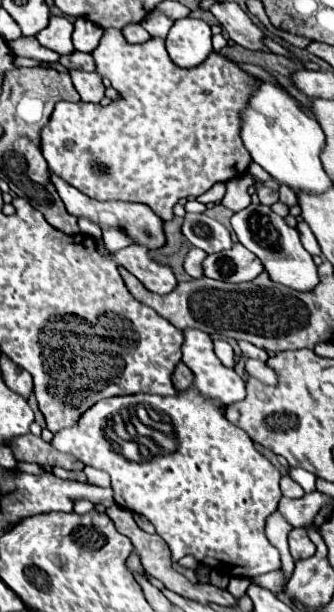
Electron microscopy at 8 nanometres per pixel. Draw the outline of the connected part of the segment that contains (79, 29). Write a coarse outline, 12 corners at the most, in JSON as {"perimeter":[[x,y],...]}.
{"perimeter":[[78,17],[72,43],[92,53],[102,37],[102,27]]}

